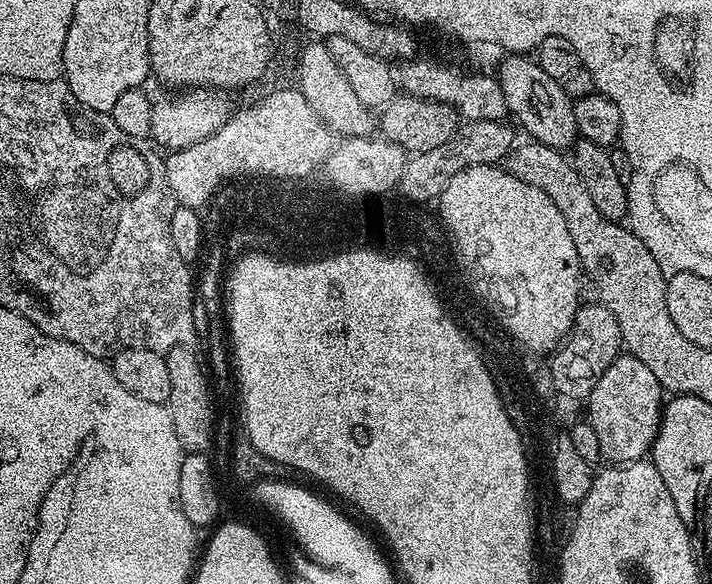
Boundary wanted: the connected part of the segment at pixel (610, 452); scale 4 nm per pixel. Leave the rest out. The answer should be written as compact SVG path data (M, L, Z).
M621 354L610 370L598 378L598 386L594 386L586 401L586 421L598 434L600 455L605 461L616 466L631 464L634 460L645 459L651 453L652 443L660 429L660 396L662 389L650 366L627 354Z

